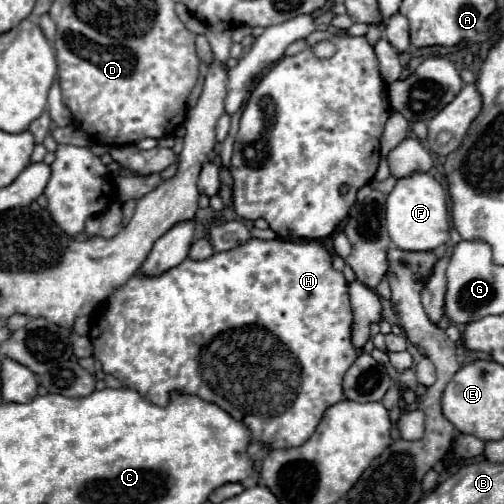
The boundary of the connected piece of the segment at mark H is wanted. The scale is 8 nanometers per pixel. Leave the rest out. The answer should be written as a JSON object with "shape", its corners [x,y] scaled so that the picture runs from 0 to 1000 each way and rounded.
{"shape":[[[496,474],[492,482],[464,490],[456,498],[425,502],[409,518],[365,514],[353,530],[313,550],[282,550],[278,542],[270,542],[198,613],[198,621],[183,641],[179,677],[187,685],[187,708],[194,708],[194,716],[202,720],[202,732],[226,744],[230,752],[238,752],[254,772],[274,776],[290,796],[321,808],[321,804],[333,804],[341,776],[353,776],[365,784],[389,784],[405,796],[417,796],[440,808],[452,823],[460,823],[468,835],[484,839],[496,851],[504,879],[520,875],[532,883],[528,887],[532,895],[544,895],[544,891],[579,891],[579,887],[603,883],[623,859],[623,851],[631,847],[631,835],[639,831],[643,815],[683,788],[683,776],[679,776],[683,740],[710,708],[706,692],[694,681],[694,665],[698,665],[698,613],[690,597],[690,558],[675,538],[659,530],[659,510],[639,482]]]}

